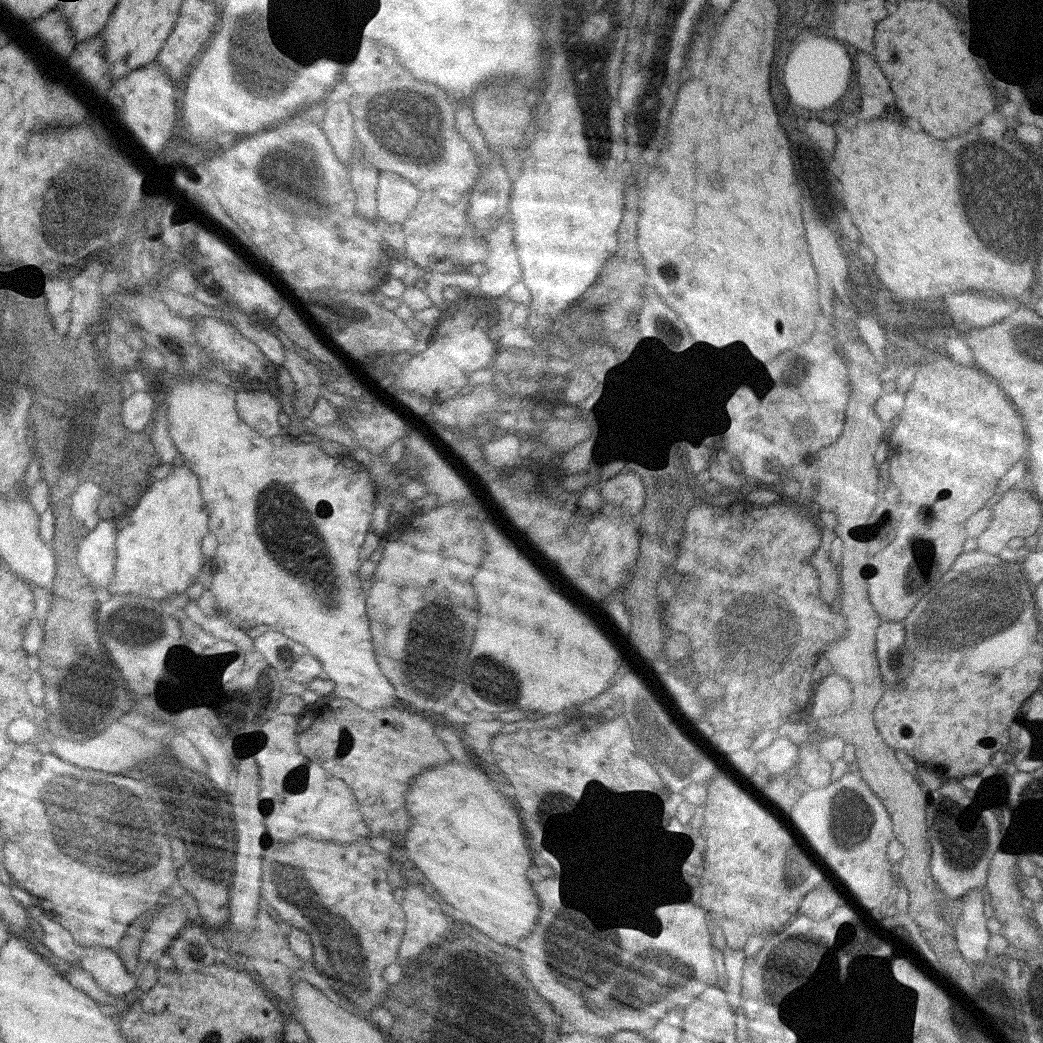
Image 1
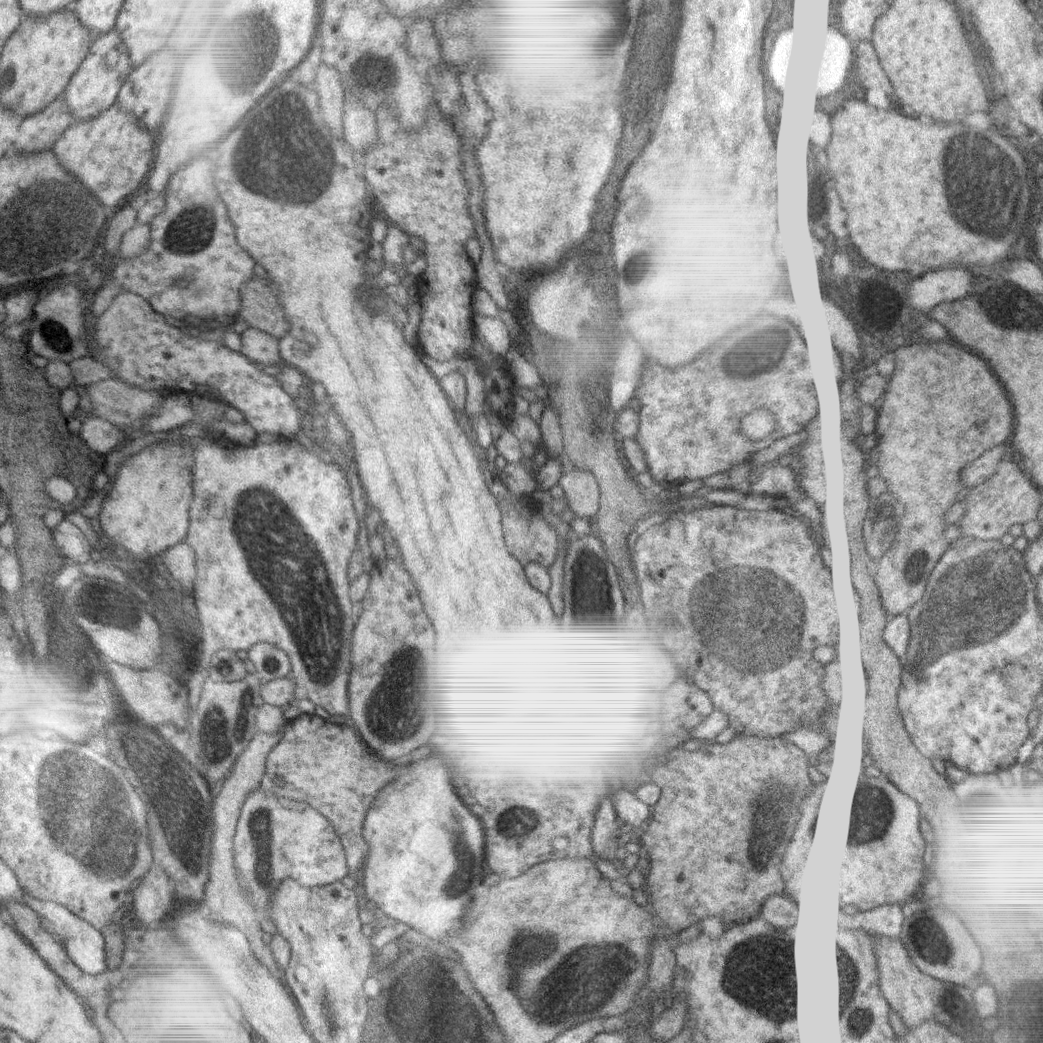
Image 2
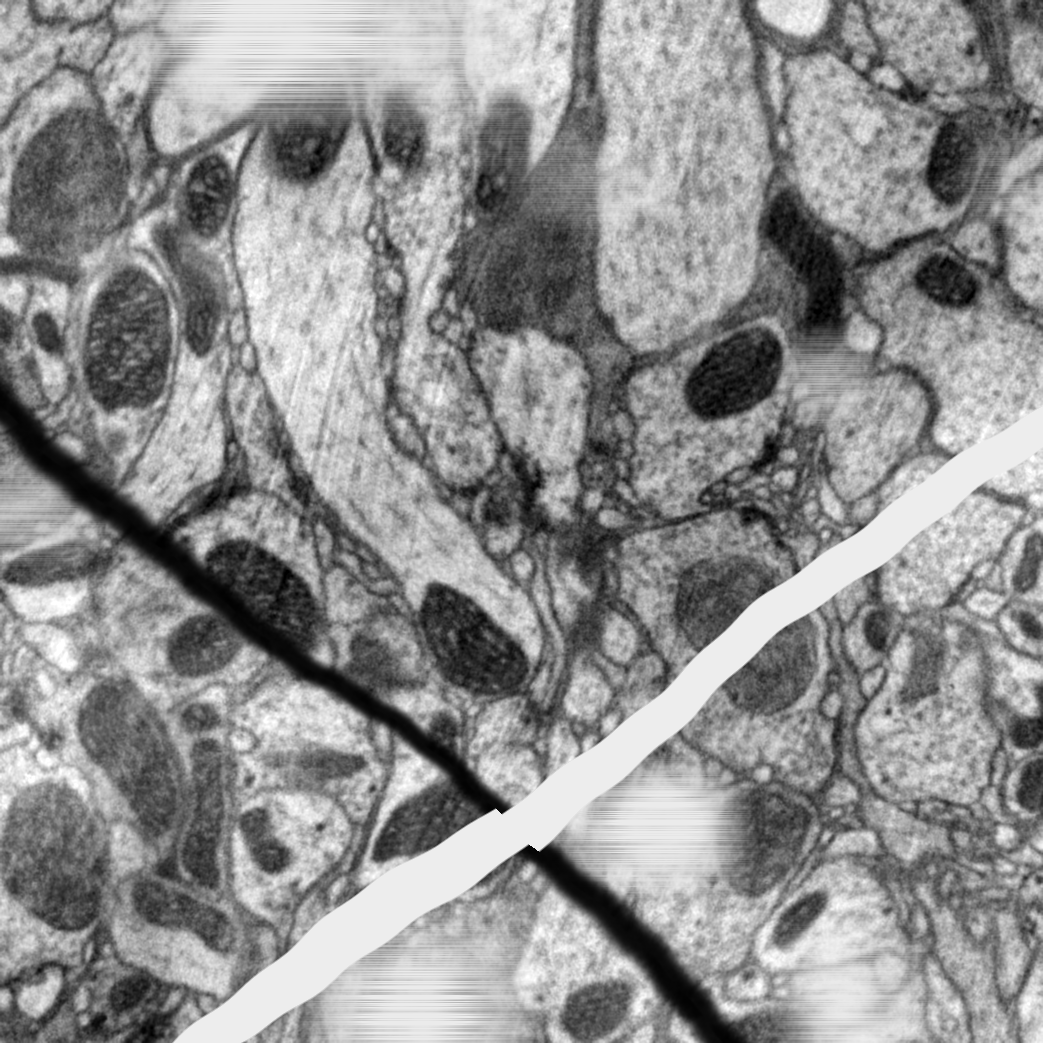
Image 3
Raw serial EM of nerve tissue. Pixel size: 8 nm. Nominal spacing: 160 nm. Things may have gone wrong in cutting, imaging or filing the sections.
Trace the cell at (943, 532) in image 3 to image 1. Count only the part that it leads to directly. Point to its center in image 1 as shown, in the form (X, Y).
(1016, 515)

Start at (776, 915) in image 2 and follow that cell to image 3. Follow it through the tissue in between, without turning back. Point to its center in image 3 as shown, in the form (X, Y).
(744, 982)

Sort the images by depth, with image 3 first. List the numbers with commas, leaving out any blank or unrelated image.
3, 2, 1

